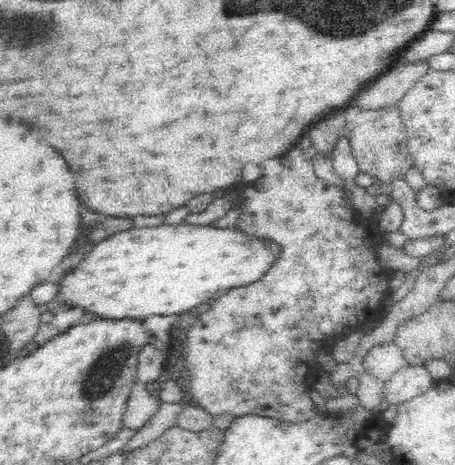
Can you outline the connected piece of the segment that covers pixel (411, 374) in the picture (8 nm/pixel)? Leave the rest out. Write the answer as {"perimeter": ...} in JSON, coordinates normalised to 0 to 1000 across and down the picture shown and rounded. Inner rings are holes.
{"perimeter":[[[932,781],[884,791],[844,828],[842,852],[853,869],[884,869],[901,856],[934,845],[958,819],[936,796]]]}

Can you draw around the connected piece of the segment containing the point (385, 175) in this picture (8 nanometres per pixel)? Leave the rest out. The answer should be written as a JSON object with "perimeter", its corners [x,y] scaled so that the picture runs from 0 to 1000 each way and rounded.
{"perimeter":[[[870,226],[835,237],[791,239],[760,267],[754,295],[769,303],[789,370],[824,378],[837,396],[857,396],[866,383],[890,383],[892,370],[910,359],[890,273]]]}

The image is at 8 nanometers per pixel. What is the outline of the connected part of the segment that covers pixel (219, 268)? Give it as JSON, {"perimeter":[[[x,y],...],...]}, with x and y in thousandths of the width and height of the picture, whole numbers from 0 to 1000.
{"perimeter":[[[365,480],[343,488],[290,490],[215,520],[167,576],[143,585],[125,611],[123,645],[233,686],[321,684],[330,675],[396,677],[462,645],[470,632],[492,632],[505,619],[534,617],[571,602],[585,589],[585,576],[611,559],[615,542],[615,529],[585,533],[585,516],[554,512],[516,490]]]}

